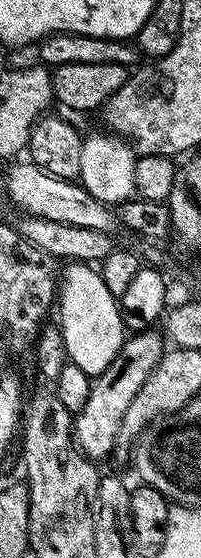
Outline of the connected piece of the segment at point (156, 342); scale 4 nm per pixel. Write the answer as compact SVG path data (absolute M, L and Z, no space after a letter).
M137 332L126 337L125 343L121 345L119 356L115 356L115 360L107 364L104 372L92 379L91 396L87 396L87 404L83 404L83 408L73 419L73 437L77 449L86 458L92 460L105 458L117 446L117 433L123 424L127 407L131 405L131 400L135 400L135 392L143 388L143 380L147 380L147 376L155 372L157 361L167 349L162 335L153 333Z

